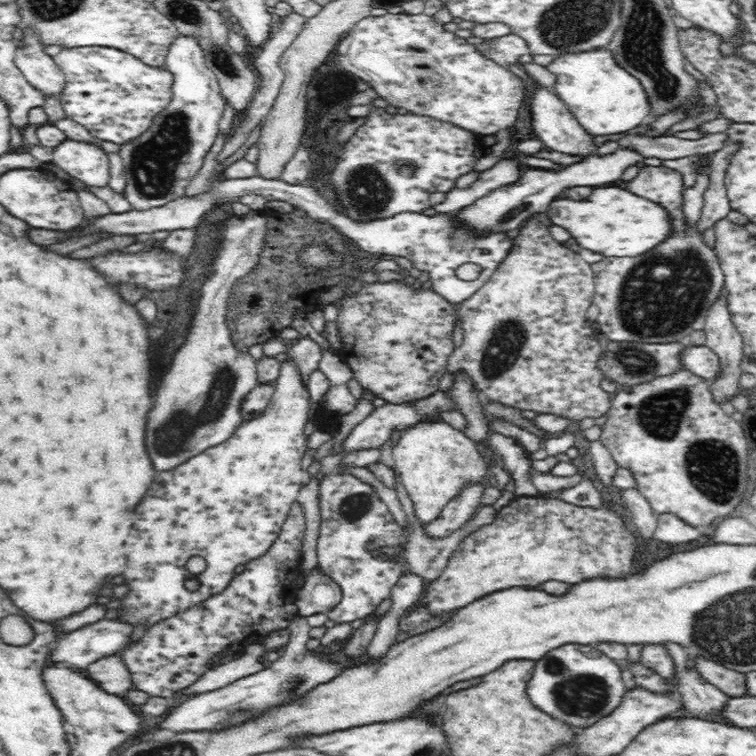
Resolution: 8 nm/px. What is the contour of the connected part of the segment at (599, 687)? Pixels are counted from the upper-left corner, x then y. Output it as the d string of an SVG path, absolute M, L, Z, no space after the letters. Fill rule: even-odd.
M576 644L560 646L540 658L532 680L528 682L528 696L536 708L580 730L610 715L620 706L626 691L618 662L600 650Z

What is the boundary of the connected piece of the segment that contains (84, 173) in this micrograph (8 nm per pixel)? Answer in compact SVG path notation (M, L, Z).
M66 138L53 148L53 162L86 186L102 188L109 184L108 155L101 145Z

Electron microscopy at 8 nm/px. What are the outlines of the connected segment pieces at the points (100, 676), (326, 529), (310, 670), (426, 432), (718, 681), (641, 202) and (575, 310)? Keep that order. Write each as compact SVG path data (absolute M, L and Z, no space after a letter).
M119 654L101 658L86 667L88 676L109 694L124 696L132 688L130 673Z
M349 473L324 476L324 480L319 482L319 498L321 521L316 547L317 568L336 582L342 591L341 601L327 612L327 618L336 624L350 623L373 614L376 607L389 598L392 587L404 575L403 563L396 556L403 549L393 543L403 535L403 529L394 519L392 510L380 500L376 489Z
M297 615L292 619L287 635L288 642L280 653L280 657L271 662L270 666L232 681L222 688L198 694L186 702L182 702L160 726L174 732L184 730L220 730L220 726L236 726L236 722L245 722L254 716L261 715L270 707L281 706L289 703L291 699L298 699L308 690L320 683L336 678L351 661L329 662L313 654L306 644L309 639L309 629L304 616Z
M444 421L418 422L418 424L402 430L398 442L392 447L392 456L394 466L400 472L402 490L408 492L407 496L410 496L410 500L414 504L412 511L422 526L426 526L428 522L438 518L444 506L463 493L466 484L486 482L486 478L488 478L489 470L486 470L484 458L478 452L476 443L461 430L456 430Z
M691 652L691 656L694 656L696 671L710 684L719 688L726 697L739 698L747 694L746 675L744 673L730 670L728 667L712 662L695 652Z
M594 188L588 200L554 200L546 213L554 224L566 228L582 248L604 256L640 256L662 244L672 232L674 220L662 206L630 194L624 188Z
M530 216L518 230L518 241L508 254L508 257L499 265L492 277L470 298L459 303L457 314L461 320L463 330L463 342L460 348L456 348L448 360L447 371L456 373L464 371L473 380L475 388L484 398L490 401L500 402L506 406L519 408L520 410L534 410L538 414L556 414L570 419L570 422L580 421L583 418L598 418L610 410L610 393L600 387L603 378L603 370L599 368L598 360L601 358L600 342L596 339L597 331L594 331L591 320L588 320L587 310L592 306L592 297L595 295L595 273L591 264L580 257L580 254L572 252L570 248L560 246L551 236L549 228L541 224L538 219Z

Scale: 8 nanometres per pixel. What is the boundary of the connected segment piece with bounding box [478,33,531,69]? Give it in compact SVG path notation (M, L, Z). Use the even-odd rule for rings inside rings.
M514 33L500 36L500 38L484 39L484 42L478 45L489 59L506 69L510 64L521 66L518 58L524 54L531 54L528 43Z

